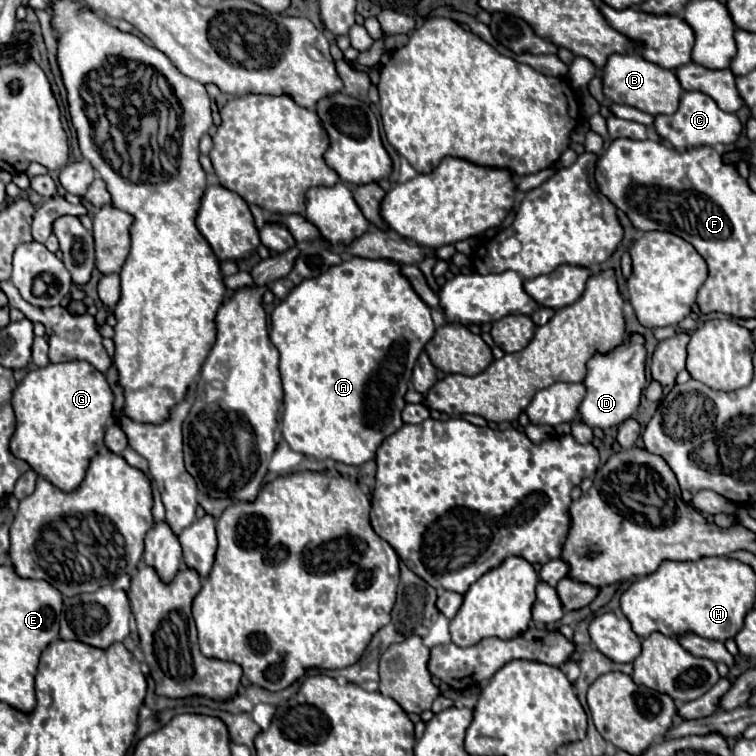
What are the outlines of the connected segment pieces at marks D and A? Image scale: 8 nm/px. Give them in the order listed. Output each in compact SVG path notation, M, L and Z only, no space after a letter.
M640 333L628 335L624 343L606 353L594 353L588 361L588 377L584 379L586 397L580 403L580 417L586 425L600 429L614 427L638 411L646 387L646 357L646 339Z
M350 257L322 275L302 281L272 311L270 341L280 351L280 373L284 385L282 435L290 449L314 457L334 459L346 465L362 465L376 457L380 441L400 425L404 393L412 367L434 335L428 305L412 289L400 265L390 259Z

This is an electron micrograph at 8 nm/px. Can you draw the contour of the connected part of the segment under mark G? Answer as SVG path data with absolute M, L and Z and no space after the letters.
M88 361L50 363L42 369L34 369L16 387L12 397L12 407L16 413L16 431L10 439L10 451L18 459L30 463L30 467L38 475L46 477L58 489L72 491L82 483L90 459L104 447L104 431L108 419L112 419L112 403L114 395L106 377L98 369L92 369Z

